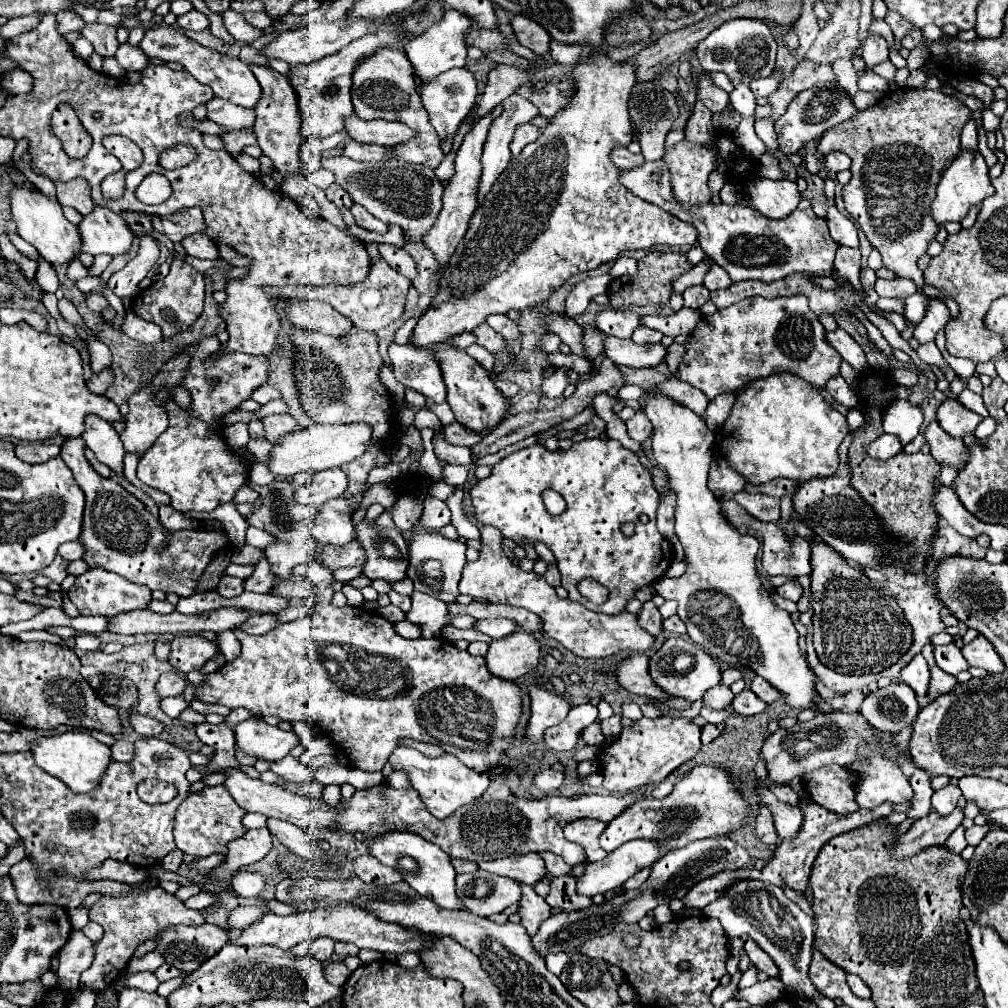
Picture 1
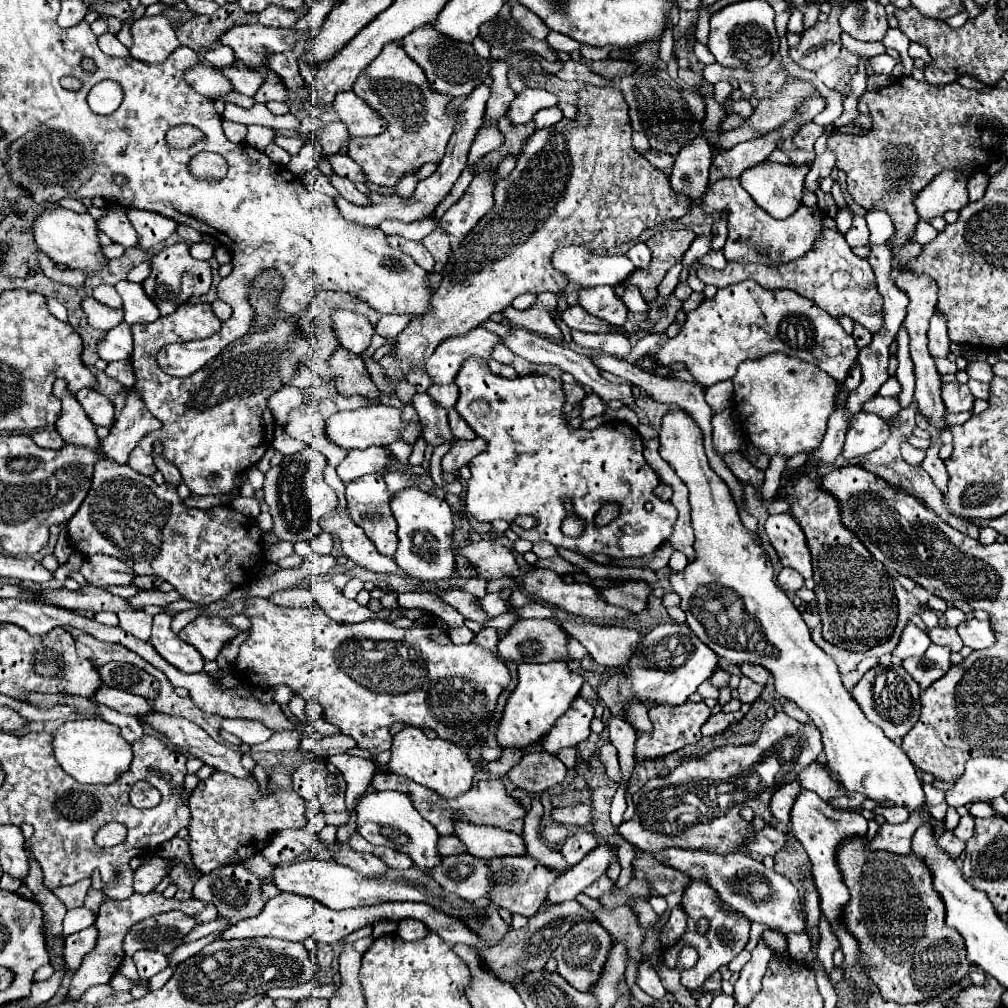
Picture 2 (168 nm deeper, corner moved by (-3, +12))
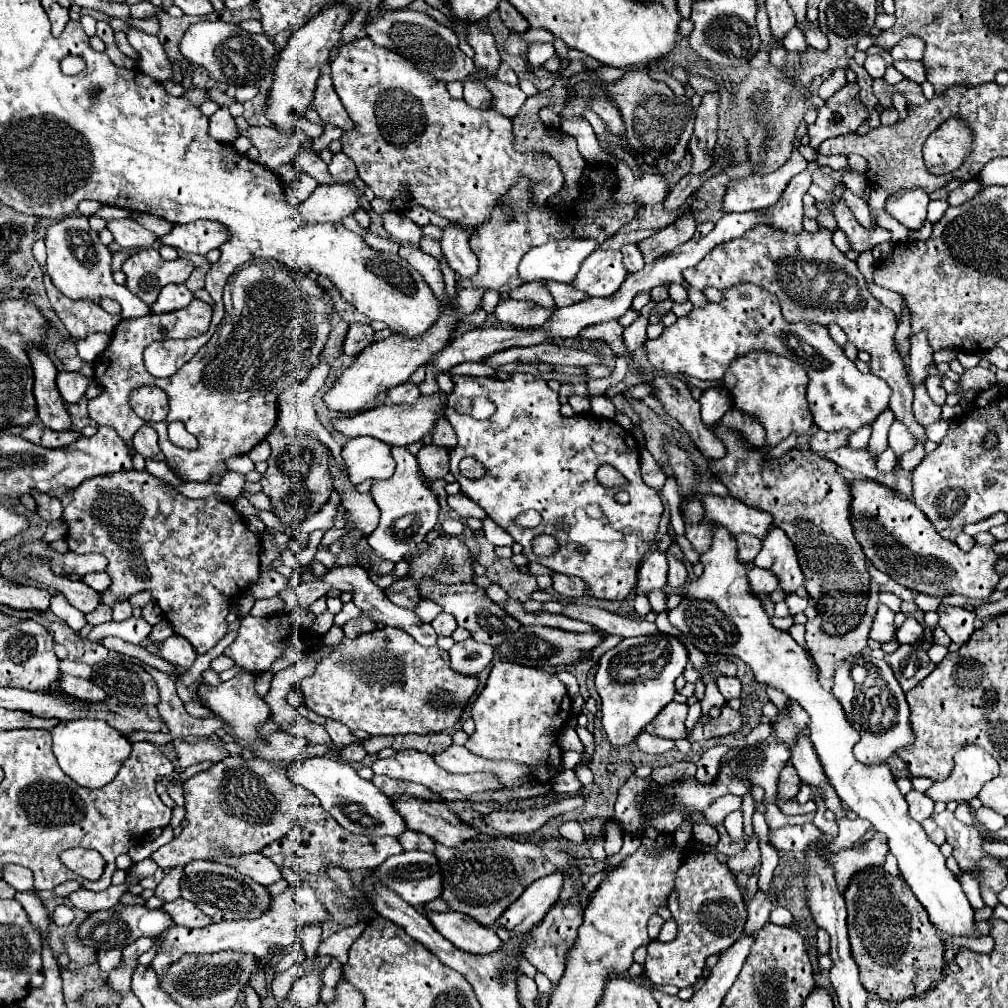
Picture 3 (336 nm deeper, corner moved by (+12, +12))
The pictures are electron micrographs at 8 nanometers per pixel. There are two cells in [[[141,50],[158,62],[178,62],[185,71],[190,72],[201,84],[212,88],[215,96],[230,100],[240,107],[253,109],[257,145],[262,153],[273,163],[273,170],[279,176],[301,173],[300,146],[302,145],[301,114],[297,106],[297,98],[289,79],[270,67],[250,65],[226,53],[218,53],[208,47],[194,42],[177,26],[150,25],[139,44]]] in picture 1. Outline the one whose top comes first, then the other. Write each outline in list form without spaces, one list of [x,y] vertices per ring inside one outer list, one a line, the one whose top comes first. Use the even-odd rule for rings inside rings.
[[[150,25],[139,46],[145,55],[153,61],[163,63],[173,61],[182,64],[185,71],[190,72],[196,80],[212,88],[215,96],[230,100],[240,107],[254,109],[262,94],[262,87],[247,64],[241,62],[238,57],[231,58],[226,53],[218,53],[208,47],[201,46],[198,42],[188,38],[188,35],[185,35],[181,30],[177,30],[177,26]]]
[[[250,65],[250,70],[262,87],[262,94],[254,106],[257,145],[262,153],[268,156],[273,163],[273,170],[279,176],[292,173],[301,173],[300,146],[302,145],[301,114],[297,106],[297,98],[289,79],[270,67]]]

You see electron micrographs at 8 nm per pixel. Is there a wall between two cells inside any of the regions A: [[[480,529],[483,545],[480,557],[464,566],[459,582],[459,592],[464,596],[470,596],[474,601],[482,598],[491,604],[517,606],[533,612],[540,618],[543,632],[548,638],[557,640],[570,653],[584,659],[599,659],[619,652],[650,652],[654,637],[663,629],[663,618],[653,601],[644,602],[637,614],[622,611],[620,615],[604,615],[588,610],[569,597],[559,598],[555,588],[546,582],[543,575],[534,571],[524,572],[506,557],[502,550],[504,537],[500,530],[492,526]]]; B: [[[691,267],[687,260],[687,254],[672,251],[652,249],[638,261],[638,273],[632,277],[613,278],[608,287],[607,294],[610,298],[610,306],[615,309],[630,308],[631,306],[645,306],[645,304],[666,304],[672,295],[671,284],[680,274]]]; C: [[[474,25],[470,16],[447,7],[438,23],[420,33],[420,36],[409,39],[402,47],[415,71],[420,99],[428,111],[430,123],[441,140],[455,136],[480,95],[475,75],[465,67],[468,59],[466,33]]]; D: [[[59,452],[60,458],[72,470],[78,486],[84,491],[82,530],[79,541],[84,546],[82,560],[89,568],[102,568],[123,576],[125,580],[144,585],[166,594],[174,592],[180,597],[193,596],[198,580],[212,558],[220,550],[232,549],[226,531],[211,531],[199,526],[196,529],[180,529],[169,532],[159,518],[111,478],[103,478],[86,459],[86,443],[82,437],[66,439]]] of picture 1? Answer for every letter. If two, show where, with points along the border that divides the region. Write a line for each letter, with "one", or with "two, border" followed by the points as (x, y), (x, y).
A: two, border (635, 614), (637, 623), (654, 636)
B: one
C: two, border (464, 67), (454, 66), (445, 72), (440, 72), (431, 79), (418, 82)
D: one

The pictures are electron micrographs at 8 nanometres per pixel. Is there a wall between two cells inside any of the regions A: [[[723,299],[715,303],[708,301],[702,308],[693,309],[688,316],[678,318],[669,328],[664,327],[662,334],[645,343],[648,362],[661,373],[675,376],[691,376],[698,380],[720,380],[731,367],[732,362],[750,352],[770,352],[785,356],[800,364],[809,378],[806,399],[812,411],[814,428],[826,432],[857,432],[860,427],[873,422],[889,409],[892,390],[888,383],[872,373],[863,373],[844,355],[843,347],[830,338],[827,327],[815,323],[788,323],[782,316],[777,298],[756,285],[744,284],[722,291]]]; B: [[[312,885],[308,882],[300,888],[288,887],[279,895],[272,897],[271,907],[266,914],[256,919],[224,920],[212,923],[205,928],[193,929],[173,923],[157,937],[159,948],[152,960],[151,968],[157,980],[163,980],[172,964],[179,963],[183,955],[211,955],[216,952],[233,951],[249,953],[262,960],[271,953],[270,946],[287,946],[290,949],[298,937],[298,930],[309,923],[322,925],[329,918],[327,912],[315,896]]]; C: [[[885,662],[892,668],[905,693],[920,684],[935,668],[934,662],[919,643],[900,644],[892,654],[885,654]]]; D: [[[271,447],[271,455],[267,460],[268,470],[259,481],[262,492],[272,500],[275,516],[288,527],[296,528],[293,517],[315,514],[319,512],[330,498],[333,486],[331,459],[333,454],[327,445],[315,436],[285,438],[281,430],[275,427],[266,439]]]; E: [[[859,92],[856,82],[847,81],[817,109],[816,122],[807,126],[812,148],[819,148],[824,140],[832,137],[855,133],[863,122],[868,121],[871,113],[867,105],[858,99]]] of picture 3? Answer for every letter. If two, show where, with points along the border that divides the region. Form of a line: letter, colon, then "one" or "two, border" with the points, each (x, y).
A: one
B: one
C: one
D: one
E: one

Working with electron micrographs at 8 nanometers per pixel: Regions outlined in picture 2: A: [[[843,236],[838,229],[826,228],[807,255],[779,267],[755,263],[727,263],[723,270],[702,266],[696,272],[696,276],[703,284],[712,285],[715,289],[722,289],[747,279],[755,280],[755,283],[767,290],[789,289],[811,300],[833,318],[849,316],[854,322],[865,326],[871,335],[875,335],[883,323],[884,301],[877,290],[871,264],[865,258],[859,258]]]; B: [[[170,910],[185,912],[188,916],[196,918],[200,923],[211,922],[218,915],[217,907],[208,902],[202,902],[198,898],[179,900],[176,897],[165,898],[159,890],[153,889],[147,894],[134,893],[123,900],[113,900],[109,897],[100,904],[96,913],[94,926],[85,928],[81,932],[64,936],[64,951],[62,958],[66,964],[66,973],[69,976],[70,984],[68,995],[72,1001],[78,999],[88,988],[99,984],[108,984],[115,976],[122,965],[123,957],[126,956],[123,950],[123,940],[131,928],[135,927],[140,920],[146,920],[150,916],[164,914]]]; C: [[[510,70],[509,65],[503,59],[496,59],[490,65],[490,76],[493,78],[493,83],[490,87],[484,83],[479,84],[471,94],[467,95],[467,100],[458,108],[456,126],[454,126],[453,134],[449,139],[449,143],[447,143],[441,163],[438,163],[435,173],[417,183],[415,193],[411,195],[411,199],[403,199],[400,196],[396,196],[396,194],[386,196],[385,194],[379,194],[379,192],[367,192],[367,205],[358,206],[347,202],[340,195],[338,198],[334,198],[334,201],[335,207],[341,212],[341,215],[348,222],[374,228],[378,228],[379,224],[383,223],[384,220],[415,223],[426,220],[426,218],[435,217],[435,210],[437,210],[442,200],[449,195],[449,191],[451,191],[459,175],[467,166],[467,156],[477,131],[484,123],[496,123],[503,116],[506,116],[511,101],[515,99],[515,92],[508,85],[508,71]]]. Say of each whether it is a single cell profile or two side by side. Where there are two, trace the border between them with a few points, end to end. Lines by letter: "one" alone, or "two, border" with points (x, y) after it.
A: one
B: two, border (94, 925), (98, 932), (96, 943), (82, 958), (78, 968), (70, 975)
C: two, border (490, 86), (490, 95), (486, 100), (482, 115), (484, 122)

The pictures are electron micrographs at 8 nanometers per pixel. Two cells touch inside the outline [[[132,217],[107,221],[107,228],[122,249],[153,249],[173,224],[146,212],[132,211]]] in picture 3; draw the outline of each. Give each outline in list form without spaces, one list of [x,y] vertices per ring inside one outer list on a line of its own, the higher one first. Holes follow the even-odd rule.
[[[132,211],[131,216],[147,230],[157,233],[158,238],[165,236],[173,227],[173,224],[168,222],[168,220],[158,218],[158,216],[153,216],[153,214],[146,214],[146,212]]]
[[[133,217],[109,220],[107,228],[122,249],[153,249],[159,240],[157,233],[147,230]]]

